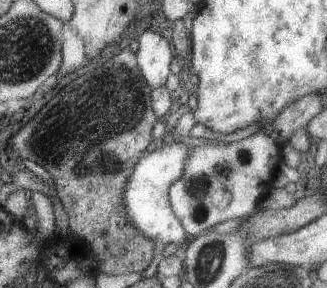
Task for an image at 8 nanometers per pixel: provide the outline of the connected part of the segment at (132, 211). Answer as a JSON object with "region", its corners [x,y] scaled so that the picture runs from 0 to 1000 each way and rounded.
{"region":[[[532,493],[526,503],[489,507],[483,497],[419,569],[413,601],[388,639],[382,712],[401,774],[450,823],[508,847],[575,847],[587,826],[572,813],[544,747],[526,722],[517,677],[520,649],[557,611],[584,535],[587,507],[566,493]]]}

